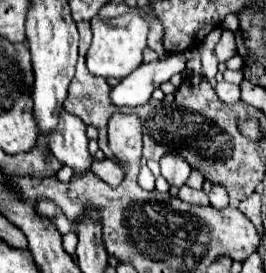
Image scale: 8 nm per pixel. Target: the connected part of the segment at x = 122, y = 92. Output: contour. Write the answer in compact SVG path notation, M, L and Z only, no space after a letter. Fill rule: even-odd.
M167 55L165 59L157 59L153 63L139 65L133 73L129 73L117 87L111 91L111 99L115 105L137 107L149 101L151 93L169 81L175 73L185 69L183 55Z

